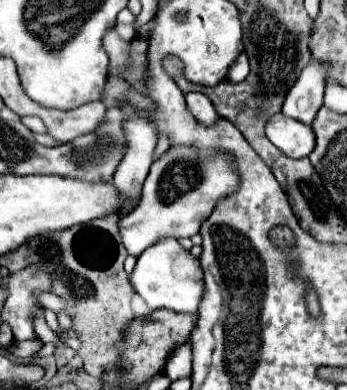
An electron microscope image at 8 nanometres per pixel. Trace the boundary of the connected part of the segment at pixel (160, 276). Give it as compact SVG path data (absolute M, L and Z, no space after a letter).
M163 239L147 247L139 255L137 265L131 273L131 285L151 309L169 309L175 313L189 313L193 317L199 311L199 303L205 289L201 261L193 257L187 249L183 249L177 239Z

